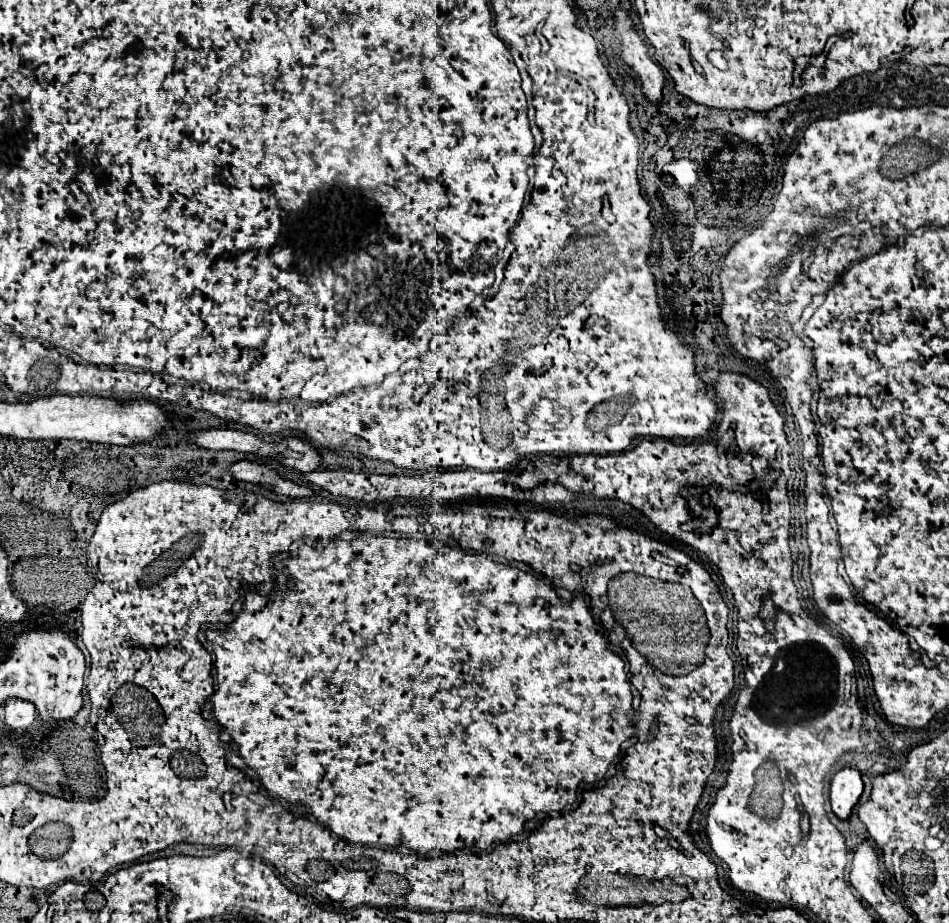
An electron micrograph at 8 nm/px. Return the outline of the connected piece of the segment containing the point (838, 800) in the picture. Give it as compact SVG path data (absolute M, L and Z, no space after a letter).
M845 767L845 769L837 771L831 779L831 791L829 791L833 813L839 819L847 819L851 815L853 807L857 805L861 793L863 793L863 781L861 781L861 773L857 769Z

